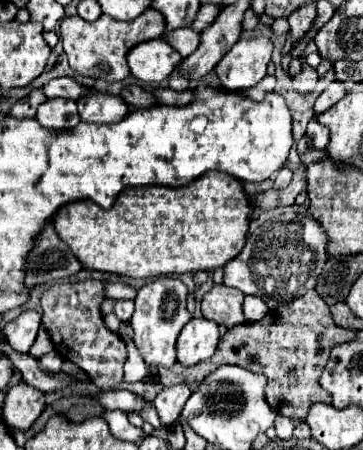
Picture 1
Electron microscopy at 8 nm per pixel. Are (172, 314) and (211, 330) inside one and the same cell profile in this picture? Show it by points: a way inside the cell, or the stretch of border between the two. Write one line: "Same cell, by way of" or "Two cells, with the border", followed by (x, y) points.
Two cells, with the border (178, 361), (176, 355), (176, 343), (179, 334), (181, 333), (181, 330), (185, 327), (185, 324), (188, 324), (192, 320), (192, 318)

